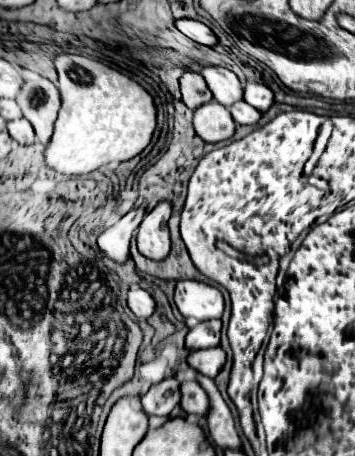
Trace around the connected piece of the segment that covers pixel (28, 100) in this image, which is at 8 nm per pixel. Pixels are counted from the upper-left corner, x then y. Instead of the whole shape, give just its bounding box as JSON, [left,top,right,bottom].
[17,72,61,144]

